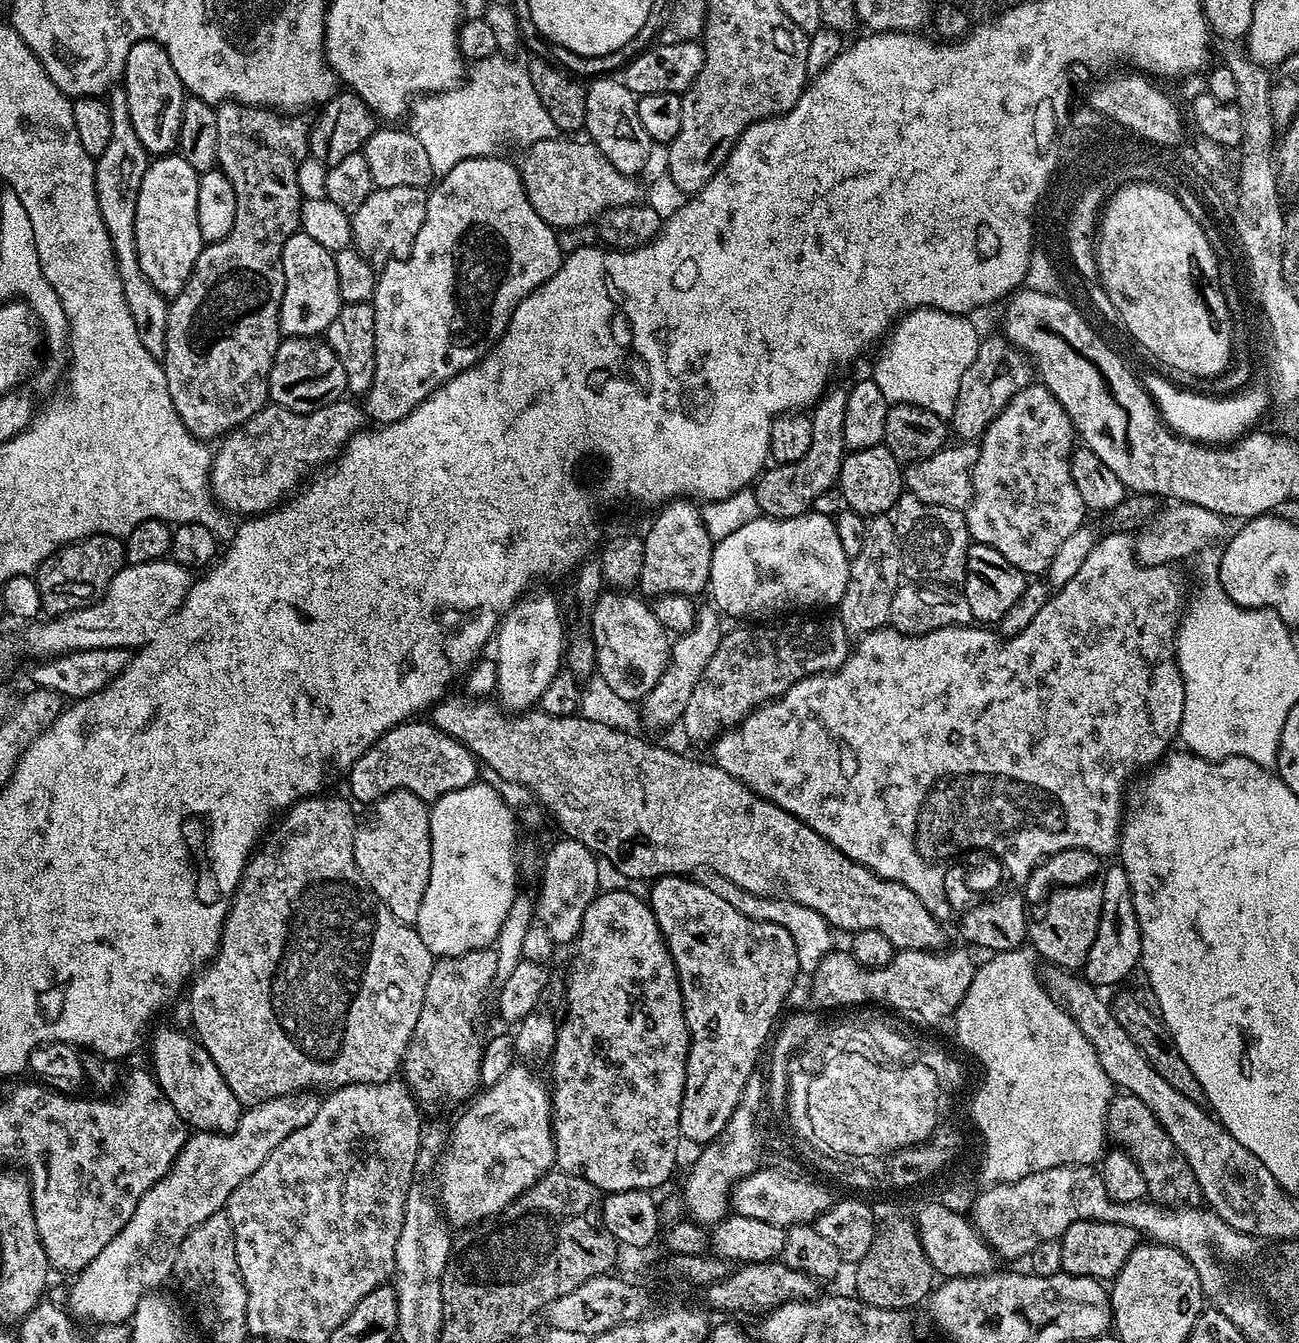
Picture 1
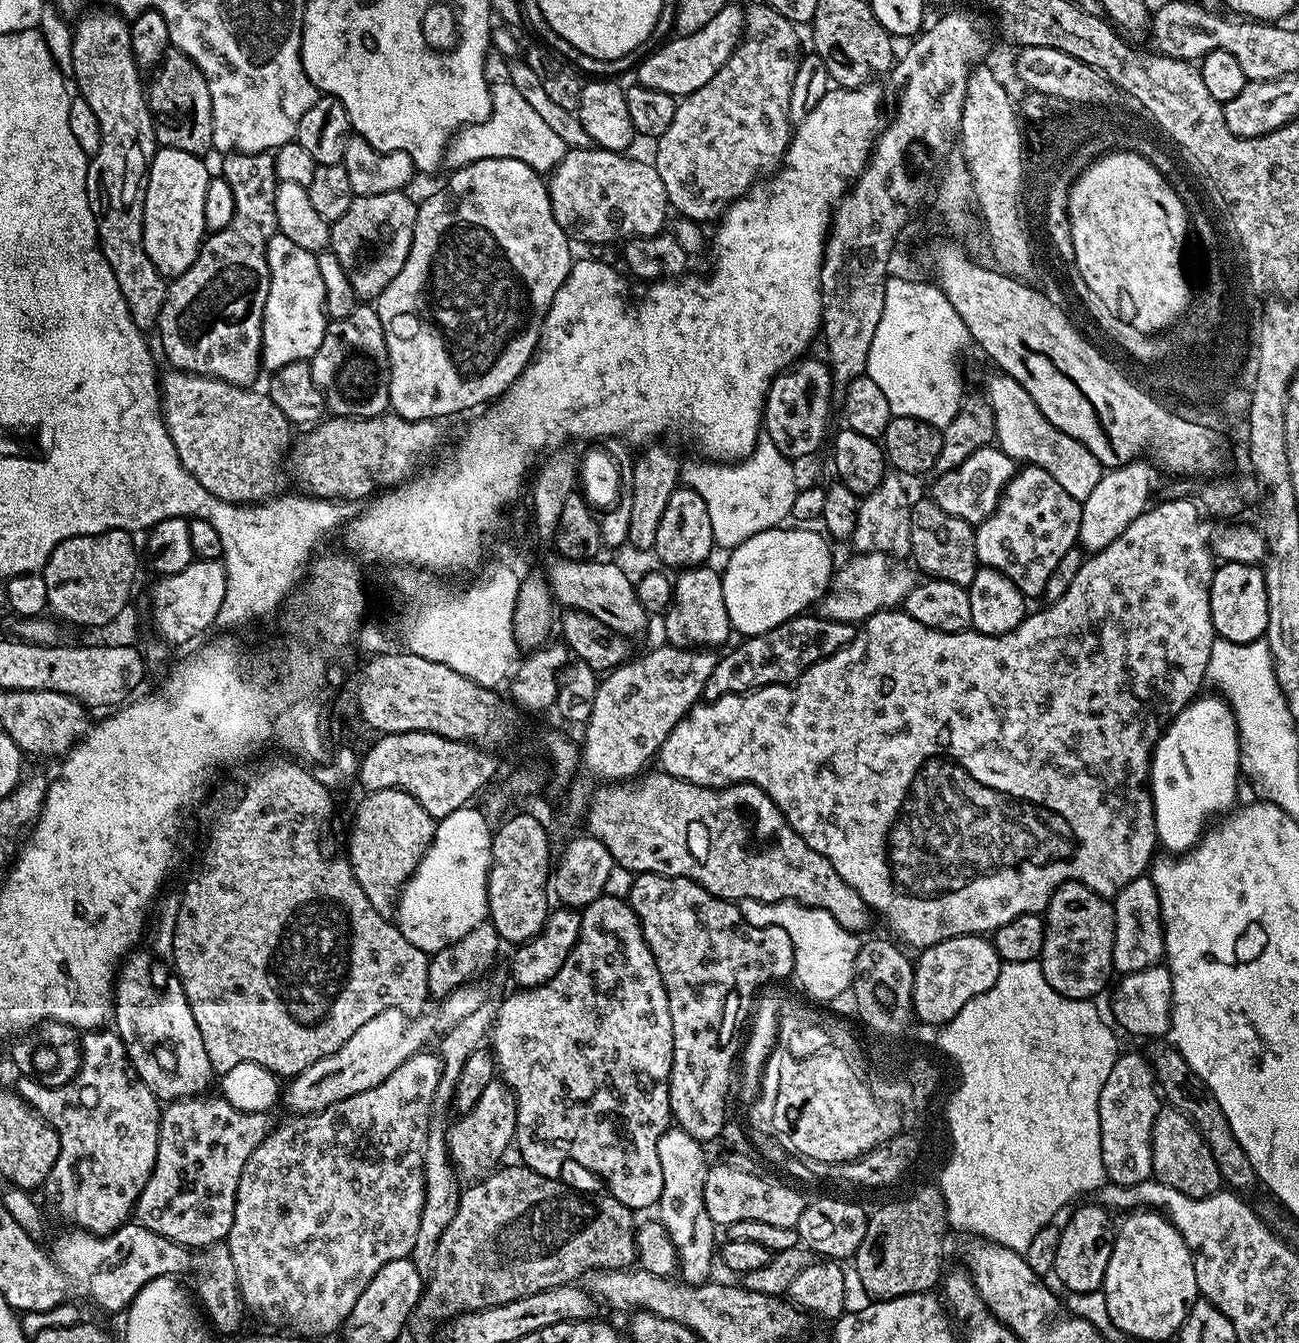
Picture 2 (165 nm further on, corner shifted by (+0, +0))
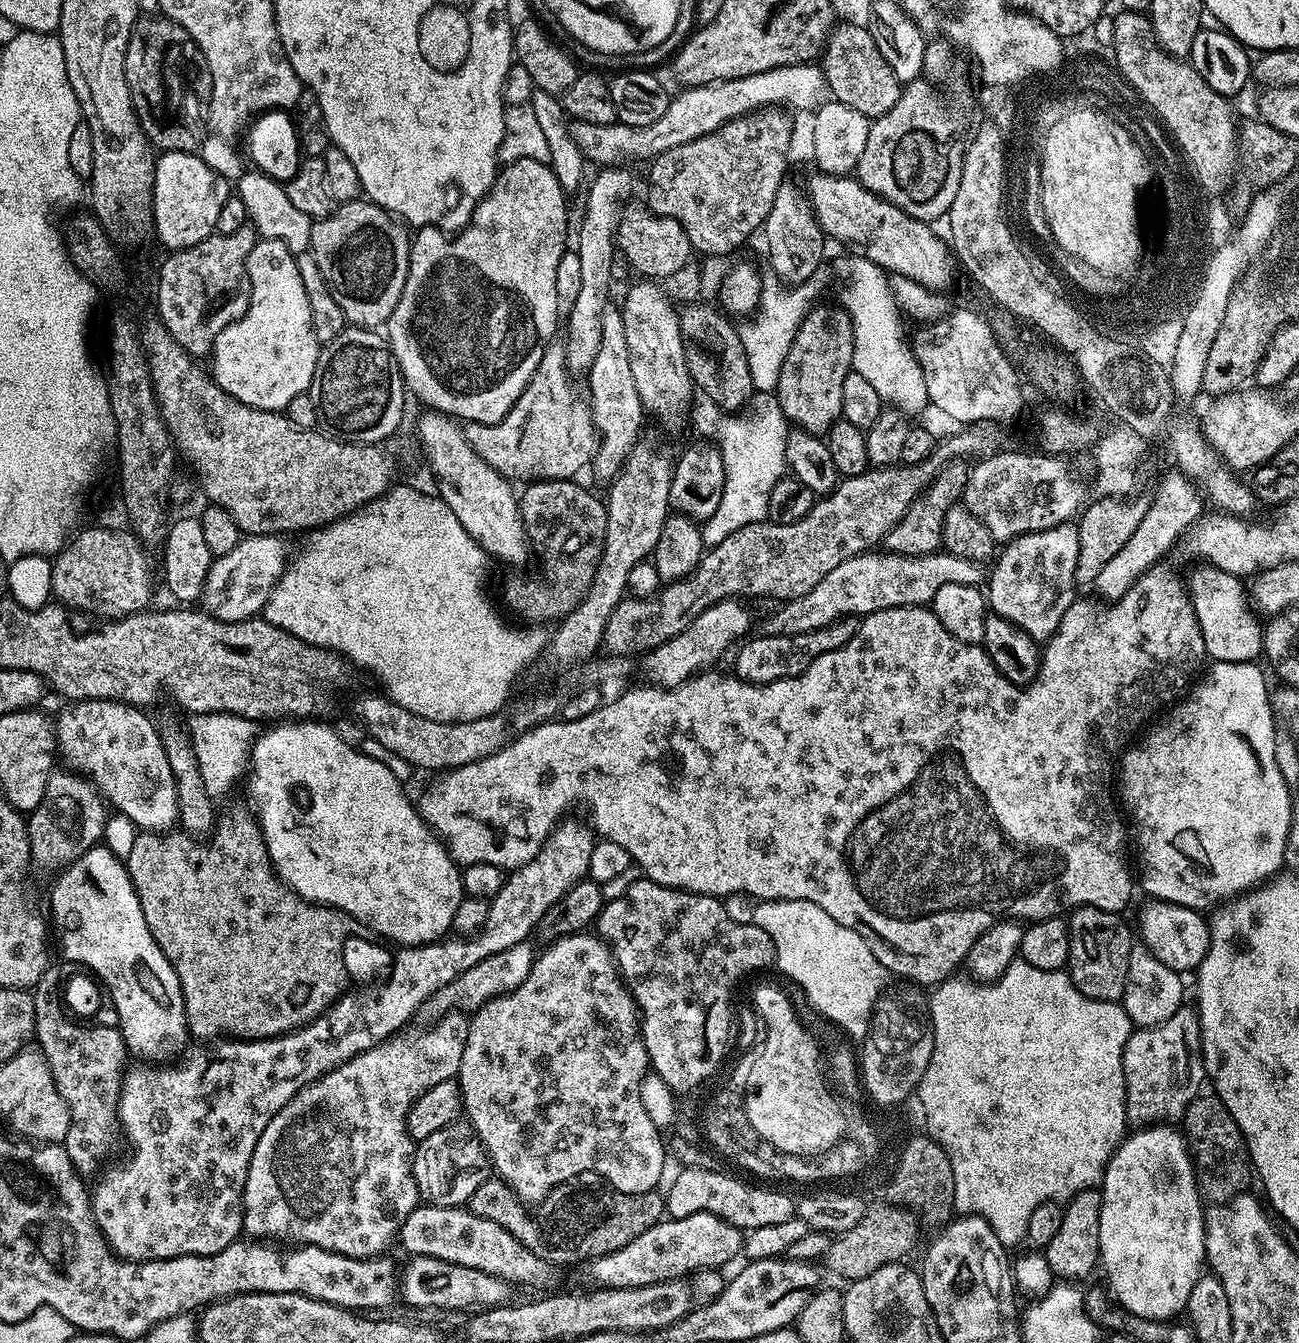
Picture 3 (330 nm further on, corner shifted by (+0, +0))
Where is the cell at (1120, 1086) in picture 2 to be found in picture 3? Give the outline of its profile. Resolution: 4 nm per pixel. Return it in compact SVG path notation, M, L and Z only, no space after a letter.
M1181 1006L1166 1022L1153 1028L1141 1028L1133 1031L1132 1037L1124 1047L1122 1070L1124 1071L1124 1089L1126 1114L1136 1126L1160 1126L1165 1122L1176 1122L1183 1117L1186 1106L1201 1095L1200 1083L1205 1083L1204 1056L1200 1052L1200 1018L1191 1007Z

